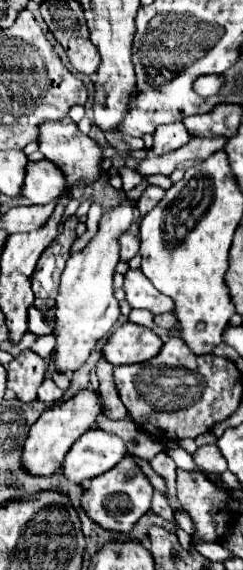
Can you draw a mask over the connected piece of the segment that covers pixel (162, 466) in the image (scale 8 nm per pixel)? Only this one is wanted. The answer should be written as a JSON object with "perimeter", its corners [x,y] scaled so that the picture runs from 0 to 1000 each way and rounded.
{"perimeter":[[[663,791],[654,798],[638,798],[621,805],[621,819],[630,819],[630,826],[646,833],[663,833],[679,840],[679,851],[687,851],[679,868],[687,868],[687,879],[695,879],[704,893],[712,896],[753,896],[753,889],[745,889],[745,882],[737,882],[737,875],[720,868],[720,826],[728,826],[720,809],[679,791]]]}

